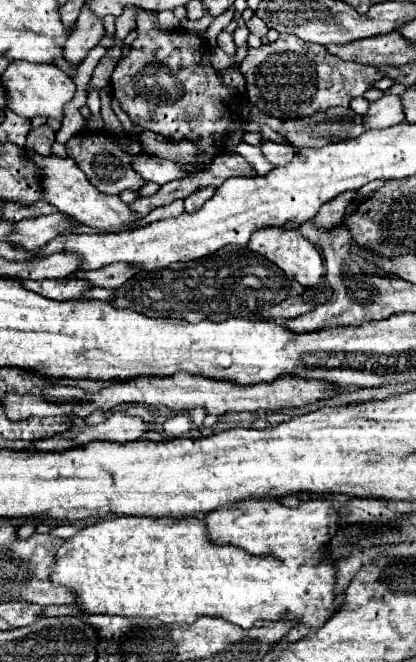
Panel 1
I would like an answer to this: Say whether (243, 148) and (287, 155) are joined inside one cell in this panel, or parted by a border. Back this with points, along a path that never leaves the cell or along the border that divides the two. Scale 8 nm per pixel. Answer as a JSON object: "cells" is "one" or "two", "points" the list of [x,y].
{"cells":"two","points":[[259,146],[260,151],[264,154],[264,157],[267,157],[267,160],[270,163],[272,163],[272,165],[274,165],[275,168]]}

